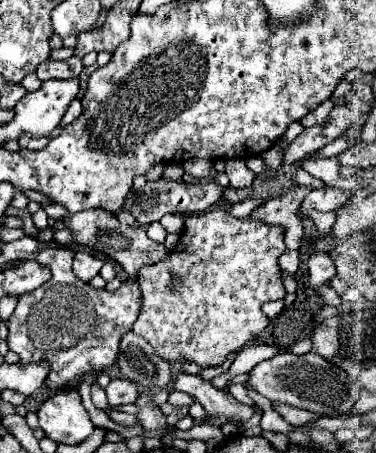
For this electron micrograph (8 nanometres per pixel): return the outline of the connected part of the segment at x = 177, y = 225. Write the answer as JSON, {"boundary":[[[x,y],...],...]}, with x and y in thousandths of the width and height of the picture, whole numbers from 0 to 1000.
{"boundary":[[[441,472],[426,494],[441,503],[441,512],[479,512],[484,499],[489,499],[489,486],[484,477],[468,477],[468,472]]]}

